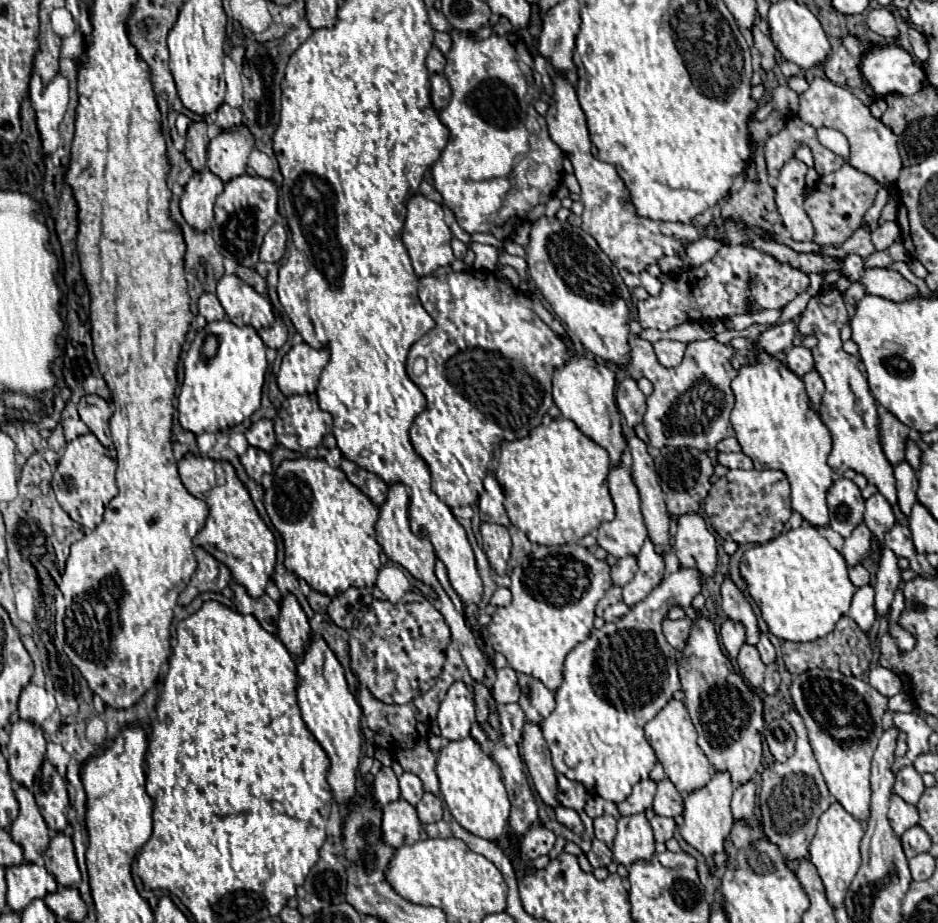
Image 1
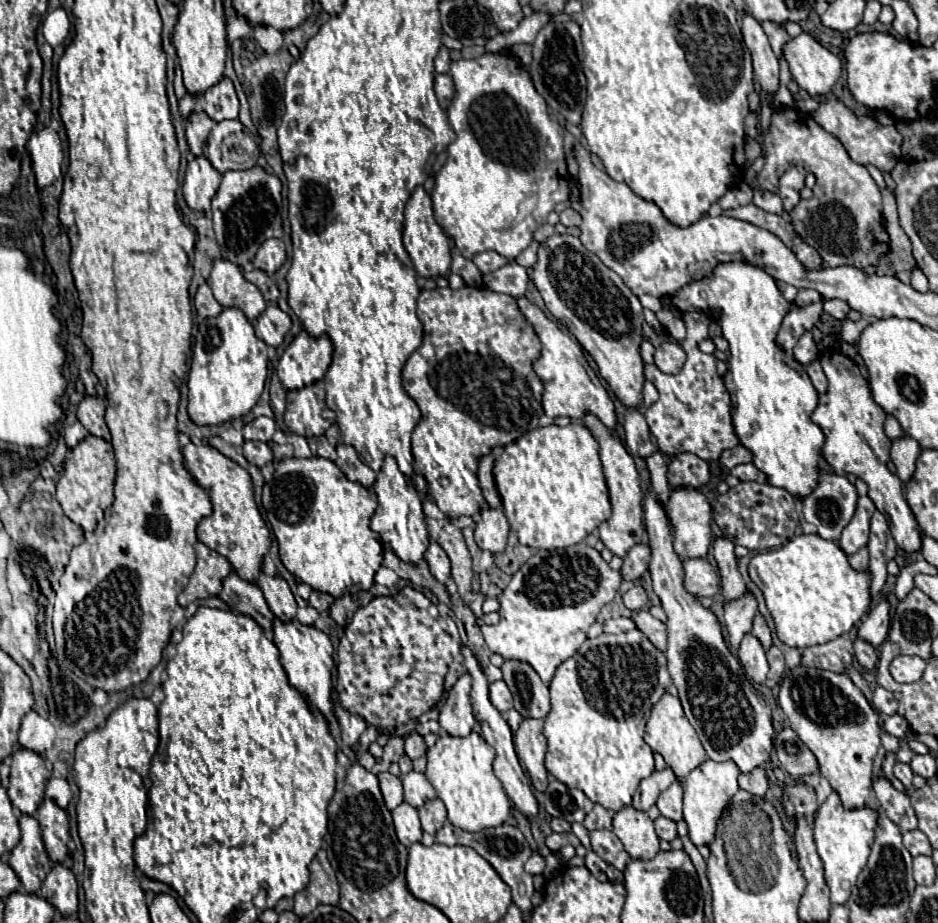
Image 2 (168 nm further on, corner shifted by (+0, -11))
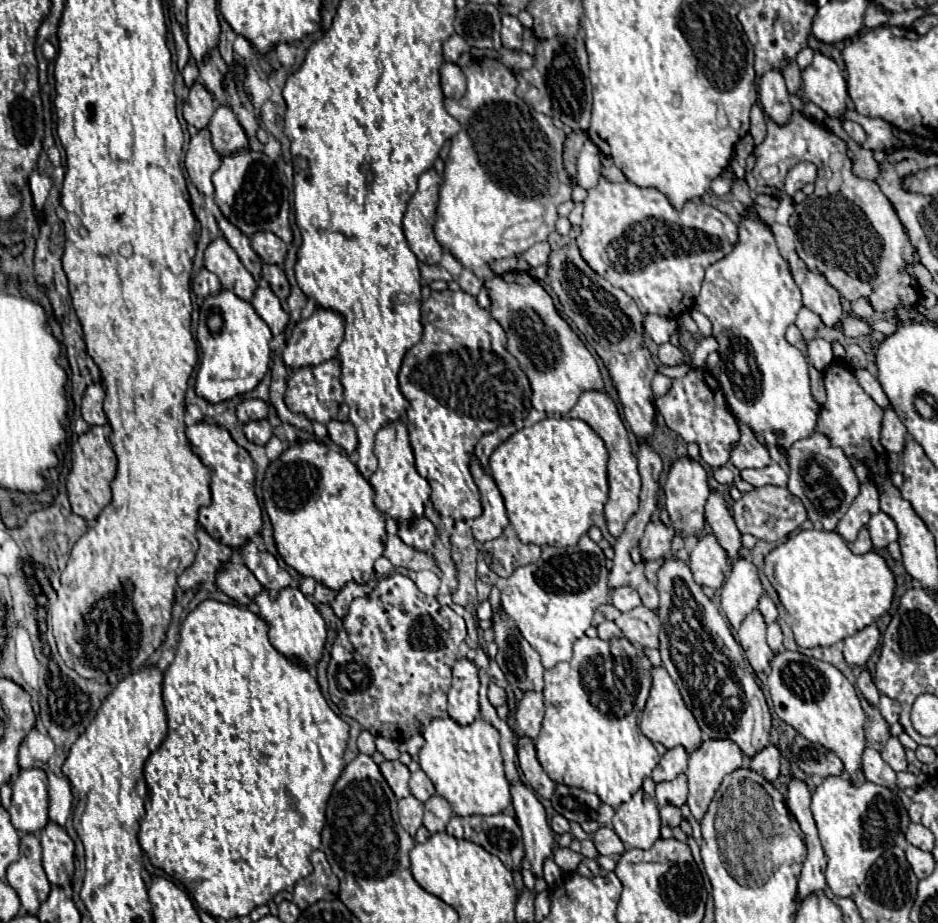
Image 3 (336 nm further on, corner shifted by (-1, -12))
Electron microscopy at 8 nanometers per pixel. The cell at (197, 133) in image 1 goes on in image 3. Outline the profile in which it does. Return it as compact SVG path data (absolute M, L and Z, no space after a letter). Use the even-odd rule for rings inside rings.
M194 83L188 91L188 99L184 101L184 109L182 115L186 119L188 125L194 125L196 129L204 129L214 113L214 101L212 101L212 93L202 85L202 83Z

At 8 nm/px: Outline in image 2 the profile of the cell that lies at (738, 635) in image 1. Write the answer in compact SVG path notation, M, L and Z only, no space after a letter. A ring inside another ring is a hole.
M747 592L741 600L733 600L725 604L725 628L727 628L729 644L733 648L739 648L743 634L751 632L755 614L757 614L757 602L751 596L751 592Z

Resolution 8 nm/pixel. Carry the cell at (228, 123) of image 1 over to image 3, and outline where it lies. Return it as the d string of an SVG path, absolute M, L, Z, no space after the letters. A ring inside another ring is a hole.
M218 47L208 51L208 57L198 63L198 69L200 69L198 81L204 83L208 87L208 91L212 91L220 99L222 105L226 105L226 95L224 95L224 87L222 87L222 79L226 75L226 63L224 63Z

